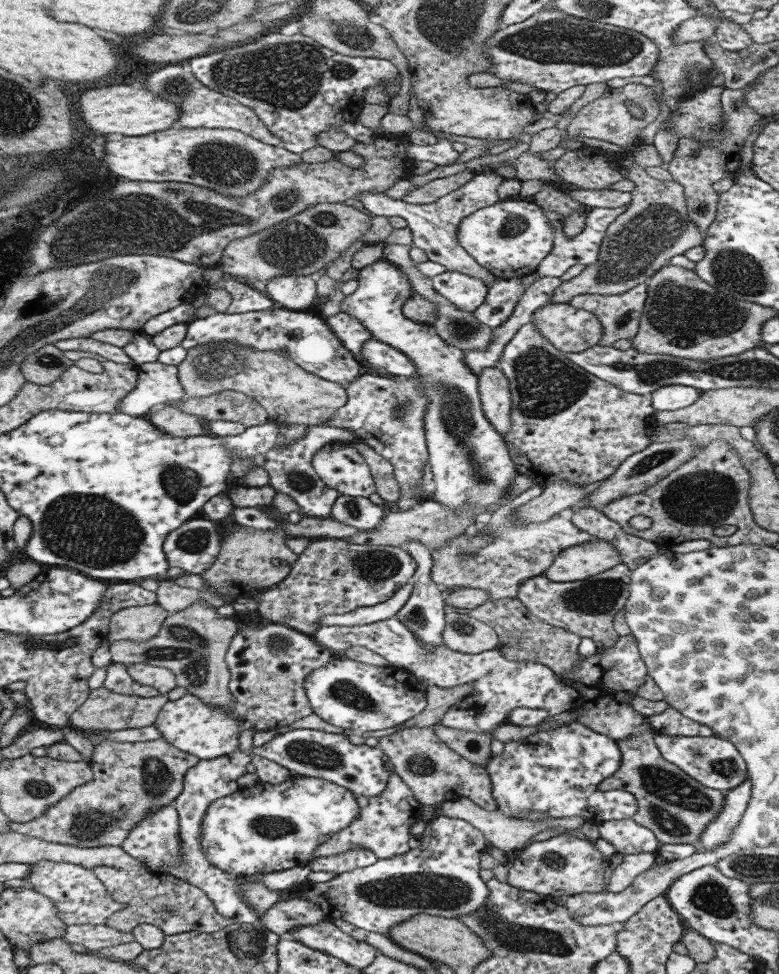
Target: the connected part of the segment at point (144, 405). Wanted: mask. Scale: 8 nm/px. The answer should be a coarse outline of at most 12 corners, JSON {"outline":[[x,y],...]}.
{"outline":[[153,361],[136,369],[136,388],[120,413],[146,417],[184,398],[176,366]]}

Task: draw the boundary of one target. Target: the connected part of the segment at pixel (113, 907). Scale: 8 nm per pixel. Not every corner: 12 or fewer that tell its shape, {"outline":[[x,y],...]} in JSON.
{"outline":[[39,860],[27,886],[67,926],[106,925],[123,905],[92,869]]}

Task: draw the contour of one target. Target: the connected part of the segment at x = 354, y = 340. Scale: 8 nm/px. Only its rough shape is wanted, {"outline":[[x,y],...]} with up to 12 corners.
{"outline":[[345,312],[325,318],[332,333],[361,364],[362,344],[374,340],[358,319]]}

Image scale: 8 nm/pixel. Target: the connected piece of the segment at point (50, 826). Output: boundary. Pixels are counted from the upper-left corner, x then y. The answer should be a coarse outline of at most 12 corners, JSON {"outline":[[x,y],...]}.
{"outline":[[166,739],[105,740],[93,779],[14,832],[124,844],[173,804],[199,758]]}

